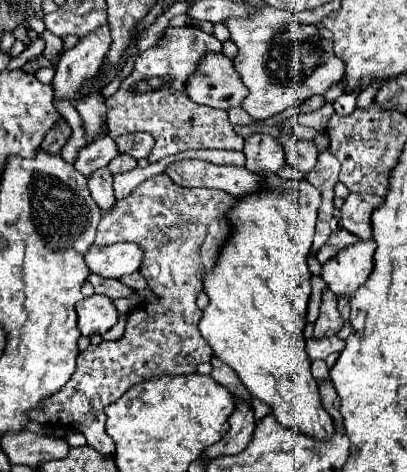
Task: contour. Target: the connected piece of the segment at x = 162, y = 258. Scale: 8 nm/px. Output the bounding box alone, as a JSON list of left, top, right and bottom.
[30,173,234,455]

